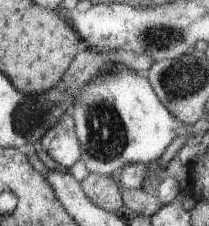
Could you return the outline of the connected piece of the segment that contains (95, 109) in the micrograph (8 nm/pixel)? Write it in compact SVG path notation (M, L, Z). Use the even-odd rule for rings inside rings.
M124 64L100 67L98 79L90 79L82 87L82 95L72 101L71 116L82 145L81 160L90 173L106 177L119 174L128 163L148 165L156 161L178 135L190 129L162 105L144 73Z

